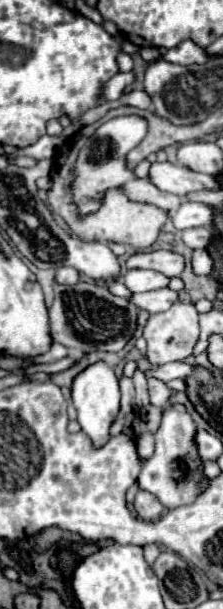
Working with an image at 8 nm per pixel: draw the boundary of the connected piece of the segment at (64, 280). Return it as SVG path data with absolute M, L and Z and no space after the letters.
M58 268L56 270L56 280L60 284L76 284L80 278L80 272L76 268Z

